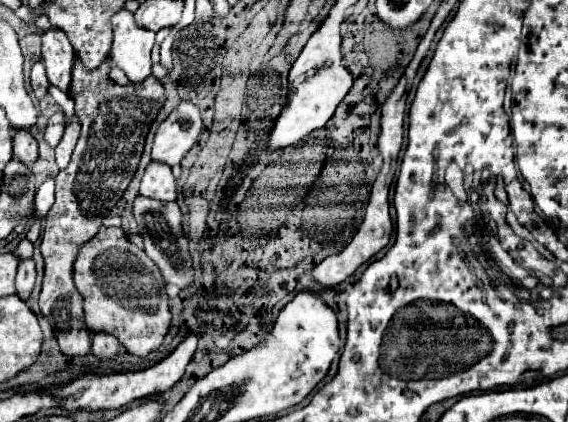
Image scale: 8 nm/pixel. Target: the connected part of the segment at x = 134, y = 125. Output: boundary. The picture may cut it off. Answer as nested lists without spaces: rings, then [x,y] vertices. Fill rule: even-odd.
[[[77,61],[73,65],[69,93],[75,99],[75,113],[81,119],[81,137],[73,149],[71,163],[55,177],[57,195],[51,211],[47,213],[41,239],[45,277],[39,307],[55,331],[61,351],[69,359],[91,353],[91,333],[83,323],[83,299],[79,299],[79,293],[71,283],[71,261],[75,259],[75,249],[99,231],[103,217],[125,193],[139,167],[149,127],[165,103],[165,89],[161,81],[149,77],[145,83],[121,87],[111,83],[109,65],[111,61],[103,63],[95,71],[83,69]],[[111,101],[117,101],[117,107],[105,107],[111,105]]]

